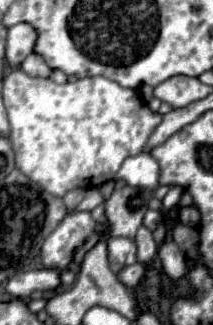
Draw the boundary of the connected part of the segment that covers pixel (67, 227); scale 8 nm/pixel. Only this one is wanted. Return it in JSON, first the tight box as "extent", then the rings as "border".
{"extent":[41,212,95,268],"border":[[[89,212],[65,216],[65,220],[47,236],[41,248],[41,260],[47,268],[65,268],[71,262],[73,248],[81,246],[95,230],[95,220]]]}

